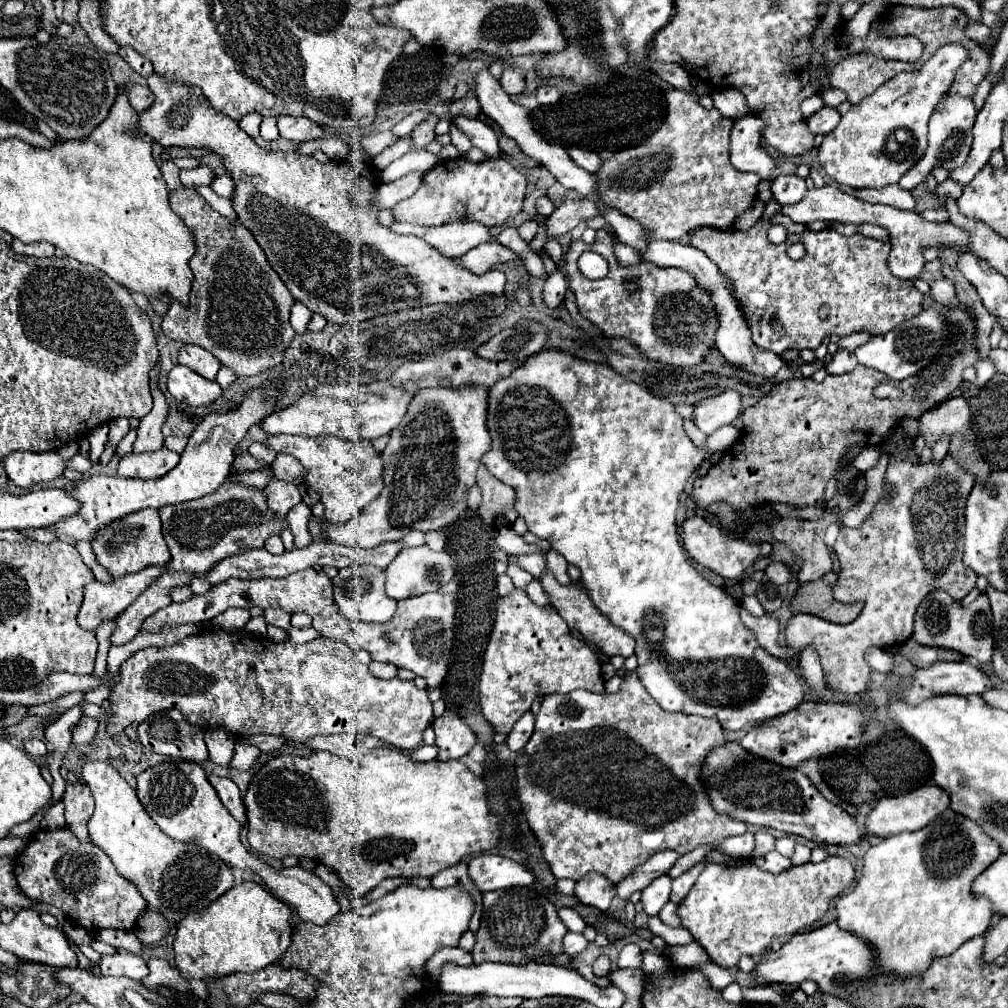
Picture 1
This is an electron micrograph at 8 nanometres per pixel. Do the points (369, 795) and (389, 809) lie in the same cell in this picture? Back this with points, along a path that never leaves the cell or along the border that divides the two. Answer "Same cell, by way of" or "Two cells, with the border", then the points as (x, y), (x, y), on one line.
Same cell, by way of (380, 802)

